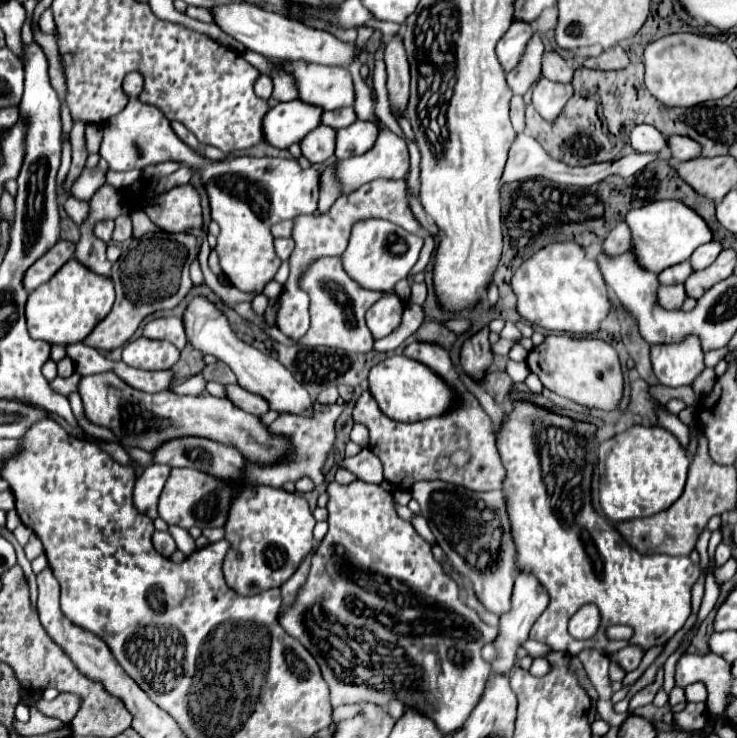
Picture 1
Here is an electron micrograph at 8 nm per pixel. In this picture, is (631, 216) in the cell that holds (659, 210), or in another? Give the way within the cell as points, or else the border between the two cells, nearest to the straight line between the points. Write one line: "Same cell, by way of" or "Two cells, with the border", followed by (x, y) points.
Same cell, by way of (645, 217)

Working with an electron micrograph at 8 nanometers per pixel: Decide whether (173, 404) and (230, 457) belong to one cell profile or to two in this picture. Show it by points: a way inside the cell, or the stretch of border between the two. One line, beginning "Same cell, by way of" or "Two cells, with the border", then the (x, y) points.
Two cells, with the border (151, 452), (160, 448), (162, 443), (170, 439), (196, 436), (213, 439), (228, 445), (235, 445), (245, 457), (245, 460)

